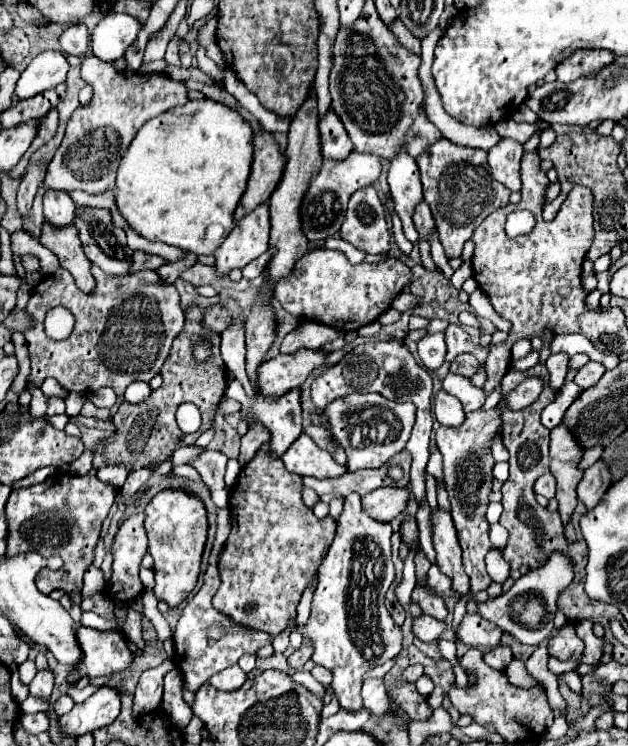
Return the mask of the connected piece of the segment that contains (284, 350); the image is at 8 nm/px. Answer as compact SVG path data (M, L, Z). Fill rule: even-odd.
M309 322L303 324L299 330L289 332L283 342L281 342L281 354L293 354L299 348L307 348L307 350L317 350L319 346L323 346L325 342L331 342L337 338L337 332L333 332L333 328L325 328L323 324L317 322Z

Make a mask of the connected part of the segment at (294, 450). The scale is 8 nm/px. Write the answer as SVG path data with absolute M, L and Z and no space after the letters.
M301 434L283 454L283 464L289 472L299 476L313 476L317 480L337 478L345 472L345 466L337 464L333 456L319 448L307 434Z

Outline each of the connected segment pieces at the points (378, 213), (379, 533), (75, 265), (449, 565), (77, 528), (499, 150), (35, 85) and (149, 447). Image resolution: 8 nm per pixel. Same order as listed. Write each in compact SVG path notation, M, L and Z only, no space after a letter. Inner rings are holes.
M373 186L361 188L351 196L339 234L367 254L389 252L391 234L387 228L387 216Z
M357 494L347 496L335 540L319 566L319 586L313 596L311 616L307 624L299 628L299 634L311 638L315 646L311 660L333 672L331 690L339 700L339 708L347 712L363 708L363 674L395 658L401 650L401 628L385 608L385 592L395 580L389 538L391 524L367 516Z
M43 224L41 244L49 248L59 258L61 266L73 274L81 292L93 292L95 278L91 274L91 262L85 258L81 240L73 226L55 228L51 224Z
M441 508L431 512L431 528L433 528L433 548L437 552L437 566L441 574L451 578L451 588L459 596L465 596L469 592L469 578L461 564L461 548L457 542L451 512Z
M93 466L83 476L73 476L65 472L57 472L49 476L45 482L15 488L7 500L7 556L15 556L21 552L39 552L43 558L57 554L63 558L63 566L55 572L43 568L37 576L37 588L43 594L51 594L55 588L71 594L83 588L83 574L87 566L93 564L95 546L101 536L101 524L109 514L117 496L117 488L101 482L97 478L97 468Z
M503 138L489 150L489 166L493 178L513 192L521 190L521 174L519 174L521 156L523 146L507 138Z
M55 50L41 52L31 60L31 64L21 74L15 88L15 96L19 100L27 100L37 96L39 92L55 88L57 84L65 82L67 70L69 70L69 64L61 52L55 52Z
M189 310L187 314L187 328L183 328L183 332L177 336L167 360L161 368L161 376L163 376L163 386L155 392L151 392L151 396L139 404L129 404L123 402L115 414L115 428L117 432L111 436L111 440L103 446L103 454L107 456L109 464L125 464L131 470L139 470L145 468L151 462L161 464L163 460L167 460L177 448L181 446L191 446L205 430L211 428L213 418L215 418L215 410L217 404L221 400L221 396L225 394L227 388L227 378L225 378L225 362L219 354L219 342L209 340L213 344L211 348L211 356L203 362L193 358L193 348L191 344L195 344L195 340L199 340L199 336L207 334L209 330L201 326L201 318L203 318L203 310ZM177 366L187 366L187 368L177 368ZM183 402L191 402L197 408L201 408L201 418L203 424L197 432L193 434L183 434L175 422L175 412L177 406Z

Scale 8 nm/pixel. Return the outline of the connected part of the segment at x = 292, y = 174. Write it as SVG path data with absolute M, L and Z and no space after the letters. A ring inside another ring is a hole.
M311 86L309 98L303 102L303 106L297 110L291 128L289 128L289 146L287 146L287 168L285 174L273 192L269 200L269 212L271 212L271 240L269 244L277 248L277 254L273 256L267 274L271 276L269 280L281 280L287 274L293 272L295 262L307 252L307 238L301 232L301 218L299 218L299 206L305 196L305 190L309 186L309 178L319 172L319 166L323 162L323 154L319 148L319 114L317 114L317 96L315 88Z

